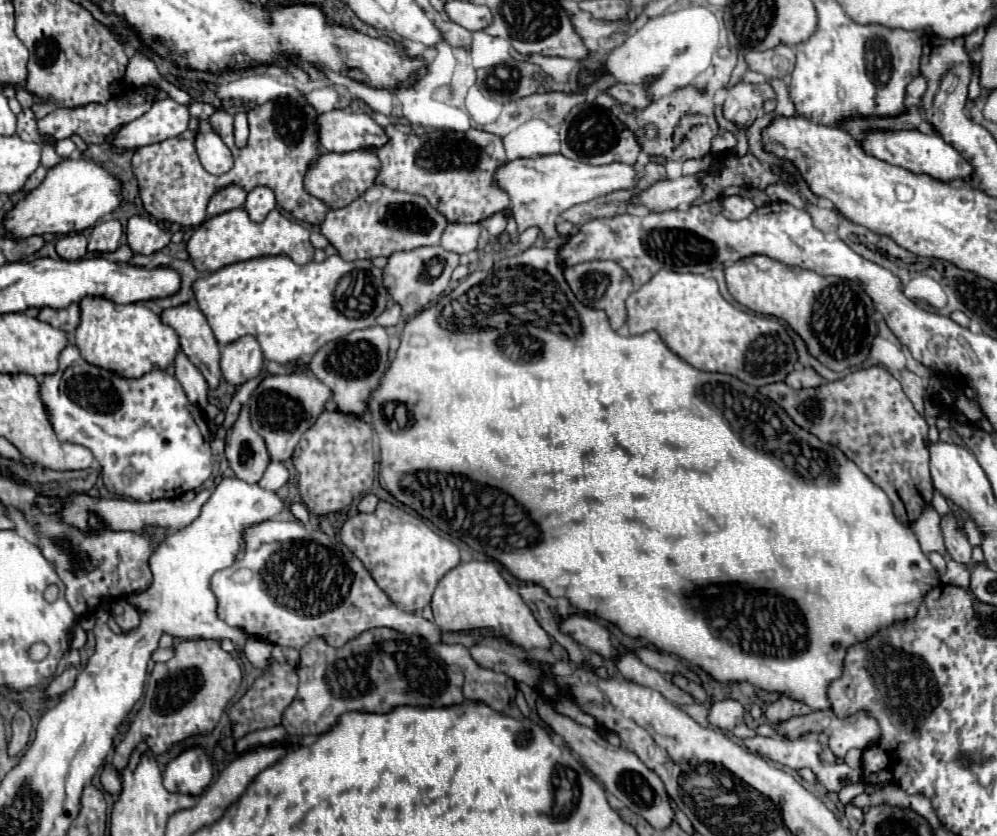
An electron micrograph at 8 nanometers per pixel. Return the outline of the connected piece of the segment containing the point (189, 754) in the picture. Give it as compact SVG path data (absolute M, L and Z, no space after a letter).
M187 750L167 764L163 770L163 784L171 792L199 796L211 782L213 772L203 750Z

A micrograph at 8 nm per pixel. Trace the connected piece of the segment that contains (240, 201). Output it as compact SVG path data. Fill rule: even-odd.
M237 184L219 188L211 196L211 200L207 204L207 214L215 216L215 214L227 212L227 210L233 210L233 208L241 208L245 204L245 198L247 198L247 192L241 186L237 186Z

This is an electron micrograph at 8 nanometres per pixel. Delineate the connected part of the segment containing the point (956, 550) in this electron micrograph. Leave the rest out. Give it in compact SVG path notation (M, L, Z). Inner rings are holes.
M945 516L943 522L941 522L941 528L943 528L945 546L947 546L947 552L949 552L951 560L961 562L961 564L969 564L971 562L971 544L967 542L965 534L959 530L957 518L955 516Z

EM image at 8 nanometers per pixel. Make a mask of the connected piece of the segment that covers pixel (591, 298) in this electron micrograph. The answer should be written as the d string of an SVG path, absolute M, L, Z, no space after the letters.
M589 260L581 262L575 266L565 268L565 278L569 278L569 286L573 294L583 302L585 306L591 308L601 308L607 312L611 328L619 330L627 322L627 310L625 310L625 300L633 292L633 282L629 274L613 260Z

